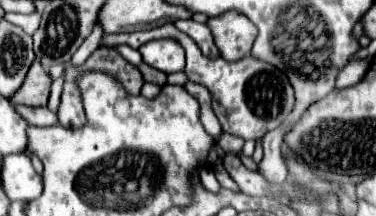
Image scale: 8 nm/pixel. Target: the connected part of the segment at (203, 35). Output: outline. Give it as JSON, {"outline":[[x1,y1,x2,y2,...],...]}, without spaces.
{"outline":[[192,19,188,21,176,21,174,23,182,33,186,33,188,37,192,37,196,41,196,45,200,47,200,51,206,55,206,57,218,57,218,47,214,43,214,37,212,37,212,31,208,29,206,23,196,23]]}

